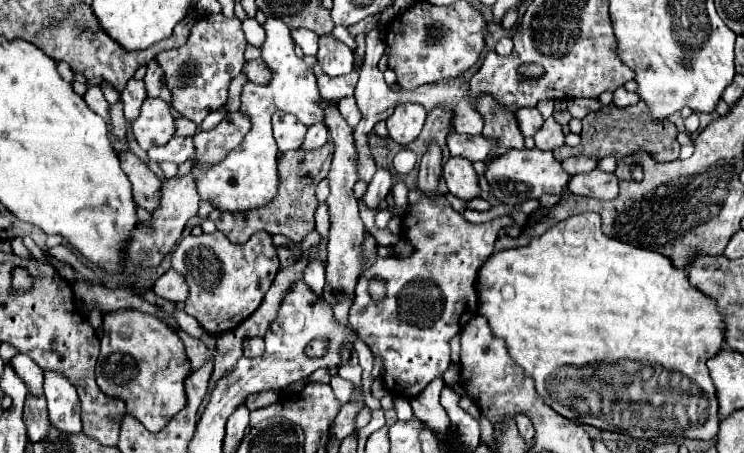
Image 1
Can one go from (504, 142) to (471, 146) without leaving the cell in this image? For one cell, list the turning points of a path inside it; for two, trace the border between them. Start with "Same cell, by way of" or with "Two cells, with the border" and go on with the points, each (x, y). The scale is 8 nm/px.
Two cells, with the border (483, 133), (485, 137), (488, 137), (492, 140), (496, 140), (496, 149), (492, 150), (492, 153), (489, 155), (489, 157), (487, 157), (486, 161)

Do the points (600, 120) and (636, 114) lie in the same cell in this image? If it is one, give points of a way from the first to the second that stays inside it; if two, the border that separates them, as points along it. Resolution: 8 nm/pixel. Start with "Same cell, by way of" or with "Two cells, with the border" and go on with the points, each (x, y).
Same cell, by way of (618, 123)

